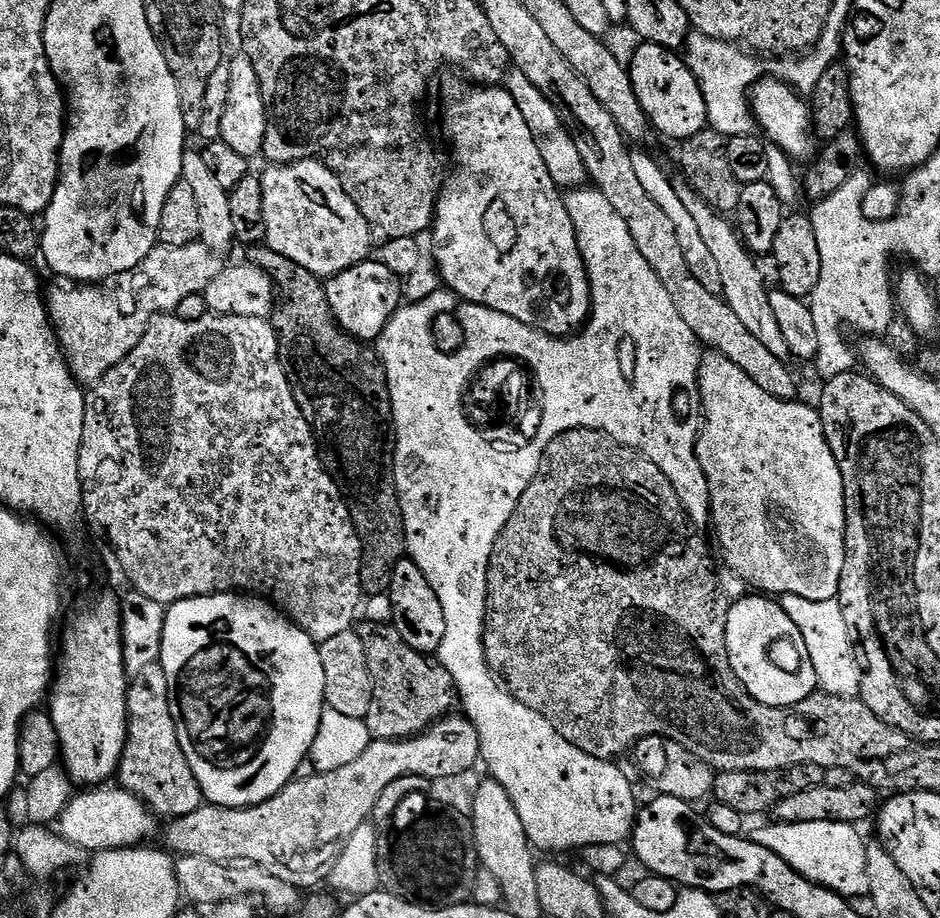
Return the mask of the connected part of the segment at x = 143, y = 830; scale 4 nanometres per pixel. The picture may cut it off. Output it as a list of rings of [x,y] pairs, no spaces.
[[[96,786],[93,787],[91,790],[84,790],[84,792],[79,796],[79,794],[73,795],[72,800],[66,806],[66,810],[62,815],[60,815],[58,821],[58,834],[64,840],[67,840],[69,844],[72,845],[73,849],[80,850],[80,848],[85,848],[88,851],[88,854],[95,854],[97,852],[109,852],[110,850],[114,850],[115,848],[134,848],[140,845],[143,845],[145,842],[151,841],[148,840],[151,838],[152,835],[156,832],[156,823],[158,823],[157,817],[154,815],[152,809],[147,808],[140,799],[137,798],[134,794],[130,794],[125,790],[125,788],[119,786],[113,786],[113,788],[108,788],[112,786]]]

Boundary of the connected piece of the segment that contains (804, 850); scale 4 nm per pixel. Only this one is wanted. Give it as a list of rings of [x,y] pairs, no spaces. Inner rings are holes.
[[[771,822],[765,828],[751,829],[750,838],[782,858],[795,872],[802,874],[811,884],[817,884],[845,898],[869,895],[866,874],[868,844],[860,837],[861,829],[838,822],[798,822],[781,824]]]

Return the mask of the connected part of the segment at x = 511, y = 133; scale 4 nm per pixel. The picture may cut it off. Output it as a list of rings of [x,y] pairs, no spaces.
[[[452,80],[444,88],[444,128],[452,143],[452,173],[443,177],[440,197],[436,199],[434,227],[430,232],[430,236],[436,239],[436,244],[440,247],[435,250],[434,256],[443,287],[461,301],[498,310],[498,314],[510,314],[510,318],[518,318],[518,322],[526,322],[526,326],[537,328],[547,336],[567,338],[588,323],[588,317],[592,314],[592,291],[584,259],[578,250],[574,222],[570,222],[570,214],[564,205],[564,196],[561,189],[557,188],[554,178],[550,178],[550,170],[546,170],[546,162],[542,162],[542,153],[538,151],[538,142],[534,142],[534,134],[530,134],[530,126],[526,126],[526,118],[522,118],[518,106],[514,106],[514,98],[510,98],[507,87],[473,86],[460,80]]]

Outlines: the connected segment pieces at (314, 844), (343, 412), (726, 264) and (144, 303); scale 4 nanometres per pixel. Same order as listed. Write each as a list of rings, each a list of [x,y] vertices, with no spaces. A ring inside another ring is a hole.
[[[449,714],[430,725],[419,736],[412,736],[408,740],[373,740],[354,762],[350,762],[350,766],[342,766],[333,772],[317,774],[305,780],[293,779],[278,794],[253,808],[223,808],[205,802],[198,810],[194,810],[194,814],[167,821],[163,847],[180,858],[197,856],[220,864],[243,862],[245,865],[256,865],[274,878],[290,883],[296,889],[306,890],[323,880],[325,883],[331,877],[332,865],[340,856],[350,834],[354,834],[358,826],[369,823],[378,798],[382,798],[382,790],[386,790],[390,782],[398,782],[398,778],[403,776],[421,776],[433,782],[466,774],[477,767],[480,759],[480,735],[476,727],[463,714]]]
[[[267,246],[253,247],[251,252],[251,263],[257,264],[278,289],[280,301],[274,313],[274,327],[280,347],[280,358],[284,362],[284,373],[290,382],[294,402],[298,402],[306,422],[316,433],[324,468],[340,487],[340,493],[348,503],[356,533],[359,534],[364,547],[360,585],[369,597],[382,595],[387,593],[390,586],[394,566],[398,566],[398,562],[406,556],[404,519],[396,485],[392,483],[390,445],[394,440],[394,425],[392,399],[388,393],[388,376],[384,373],[377,349],[363,340],[357,340],[340,328],[339,322],[331,312],[325,281],[321,277],[310,274],[310,270],[298,266],[298,262],[290,262],[290,258],[270,250]]]
[[[677,183],[676,193],[682,200],[682,206],[686,206],[686,211],[694,218],[706,246],[716,260],[722,277],[722,295],[730,310],[738,314],[738,319],[746,326],[746,330],[750,330],[750,334],[754,334],[754,338],[758,338],[758,342],[762,342],[762,346],[766,346],[766,350],[770,350],[774,358],[787,361],[789,354],[786,338],[782,338],[782,329],[774,318],[774,310],[770,310],[770,285],[764,281],[763,270],[756,265],[757,257],[748,251],[733,221],[714,211],[688,183]]]
[[[199,242],[190,246],[160,244],[133,272],[124,272],[115,282],[103,286],[53,279],[53,284],[46,288],[48,317],[74,379],[91,386],[114,370],[142,342],[142,334],[146,334],[155,316],[175,313],[178,302],[190,294],[204,293],[206,286],[218,278],[220,260],[217,253]]]

